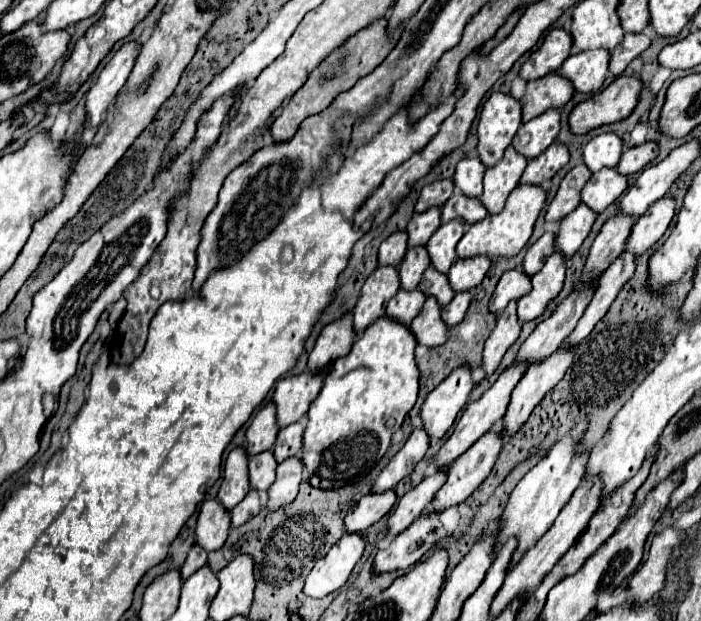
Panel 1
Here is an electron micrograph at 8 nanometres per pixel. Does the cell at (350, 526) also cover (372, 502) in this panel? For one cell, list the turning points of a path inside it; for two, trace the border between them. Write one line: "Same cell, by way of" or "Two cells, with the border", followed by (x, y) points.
Same cell, by way of (364, 513)

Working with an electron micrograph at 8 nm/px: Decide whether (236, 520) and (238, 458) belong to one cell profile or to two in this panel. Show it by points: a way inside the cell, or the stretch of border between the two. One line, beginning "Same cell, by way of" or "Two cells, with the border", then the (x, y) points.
Two cells, with the border (230, 510), (237, 503), (240, 503), (252, 488)

